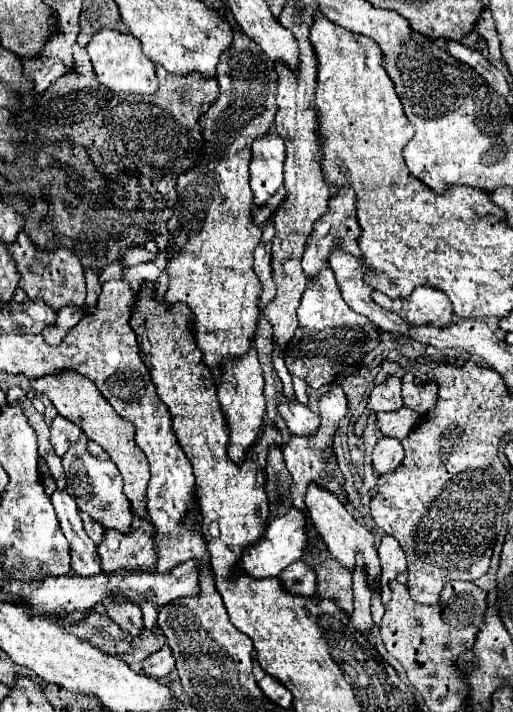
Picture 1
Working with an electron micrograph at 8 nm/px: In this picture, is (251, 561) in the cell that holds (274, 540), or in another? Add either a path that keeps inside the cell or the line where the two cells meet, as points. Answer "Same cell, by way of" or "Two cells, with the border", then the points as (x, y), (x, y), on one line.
Same cell, by way of (276, 551), (255, 561)

